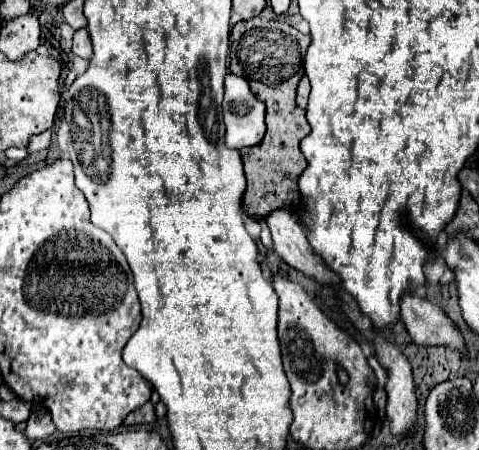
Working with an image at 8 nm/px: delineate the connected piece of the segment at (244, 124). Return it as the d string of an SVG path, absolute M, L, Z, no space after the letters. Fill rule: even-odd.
M231 73L225 77L223 121L227 127L225 143L231 149L253 147L265 135L265 105L255 99L243 77Z

